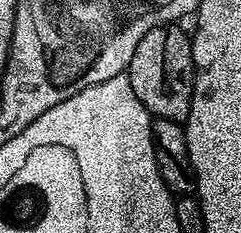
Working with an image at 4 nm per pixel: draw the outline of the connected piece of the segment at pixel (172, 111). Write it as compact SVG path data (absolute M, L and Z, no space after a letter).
M166 24L151 28L151 32L139 40L139 48L135 48L135 56L131 56L127 73L135 96L139 96L143 108L147 108L153 118L184 123L193 99L193 44L190 35L184 34L179 27Z

